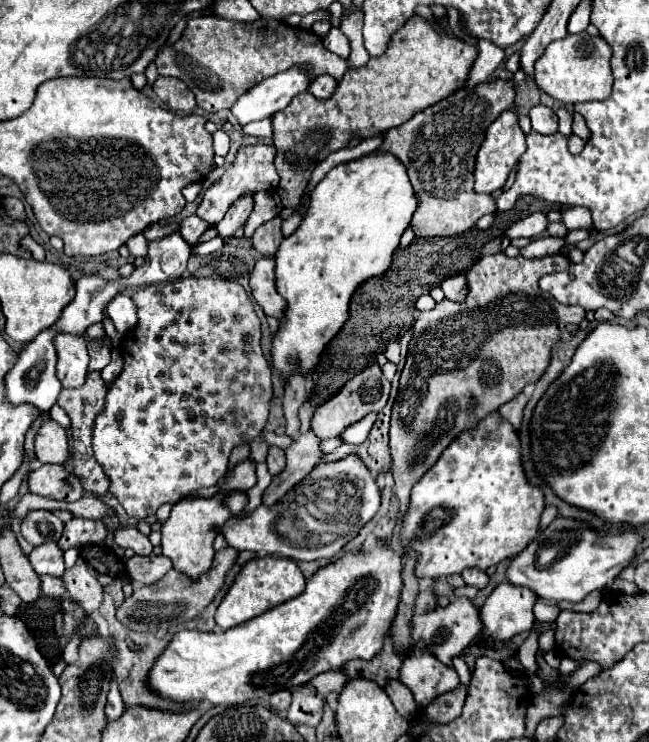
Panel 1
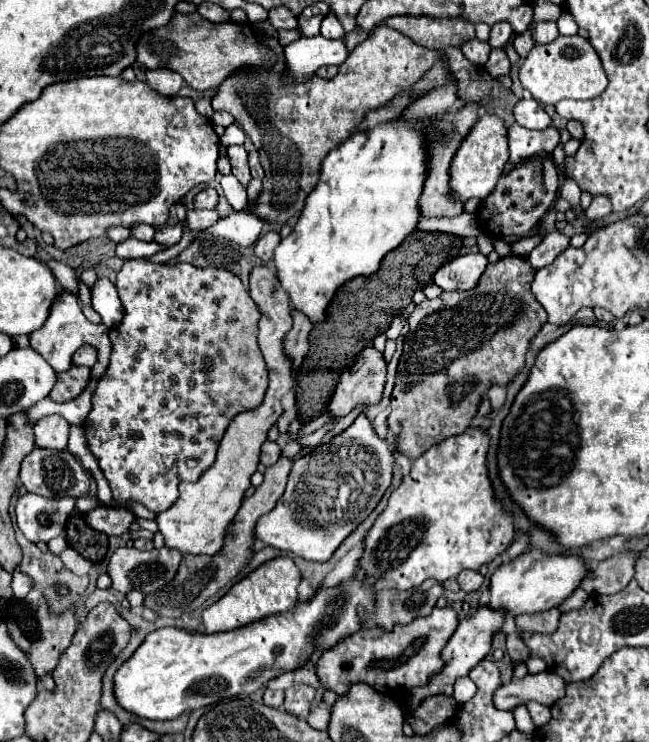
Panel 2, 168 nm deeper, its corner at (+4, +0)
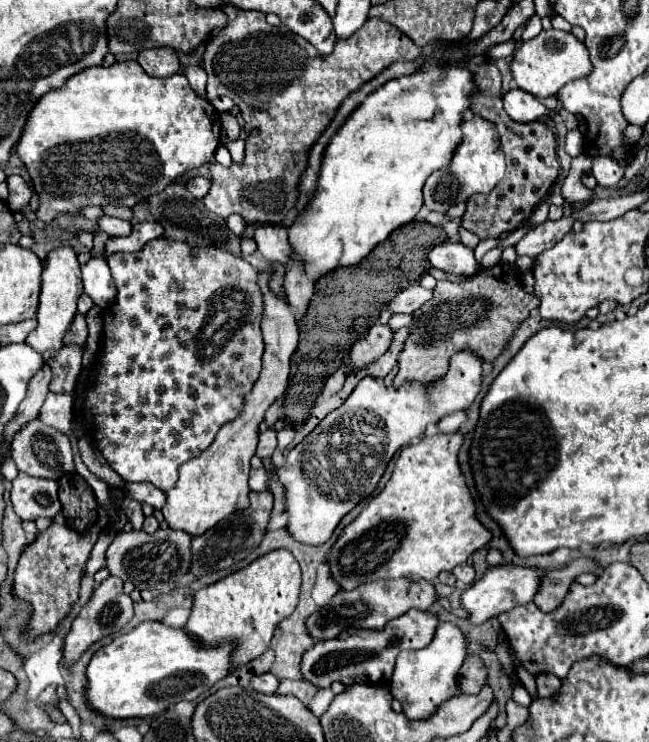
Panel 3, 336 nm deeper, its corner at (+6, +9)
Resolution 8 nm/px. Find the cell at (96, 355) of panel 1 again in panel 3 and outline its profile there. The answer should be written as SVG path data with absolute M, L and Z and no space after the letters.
M76 313L76 321L72 321L72 325L68 329L68 335L64 335L64 345L70 345L70 343L84 345L86 337L88 337L88 327L86 327L84 315Z

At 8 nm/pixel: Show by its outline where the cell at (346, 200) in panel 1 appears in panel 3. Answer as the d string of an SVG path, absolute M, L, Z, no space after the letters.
M440 63L426 71L416 71L384 83L344 121L324 151L314 201L310 201L304 213L300 213L288 229L290 245L302 255L306 275L312 281L336 267L360 263L394 229L416 217L422 207L424 181L432 171L448 165L454 149L458 149L462 141L460 123L464 111L470 109L470 95L474 91L476 83L470 69L458 63Z

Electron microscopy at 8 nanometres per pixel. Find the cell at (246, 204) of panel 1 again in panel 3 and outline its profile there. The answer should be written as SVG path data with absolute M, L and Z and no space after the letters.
M226 111L226 113L220 115L220 119L222 119L222 127L224 127L224 131L226 131L232 139L236 139L238 133L240 133L240 125L238 125L236 117L234 117L230 111Z

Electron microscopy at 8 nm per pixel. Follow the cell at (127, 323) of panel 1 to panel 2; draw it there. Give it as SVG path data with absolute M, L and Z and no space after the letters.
M100 278L92 288L92 308L102 316L102 324L108 328L114 328L118 322L122 322L122 302L116 286L108 278Z

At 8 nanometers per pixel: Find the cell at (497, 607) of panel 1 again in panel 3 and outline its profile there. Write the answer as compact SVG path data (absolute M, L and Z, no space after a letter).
M440 623L434 633L434 639L424 649L400 653L390 681L390 691L402 703L402 711L408 719L420 721L432 717L432 713L436 713L436 709L458 691L454 677L460 671L464 657L466 639L452 623Z

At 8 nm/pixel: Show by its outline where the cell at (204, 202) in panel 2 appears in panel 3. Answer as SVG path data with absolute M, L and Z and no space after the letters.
M192 177L186 181L186 189L196 197L196 199L202 199L208 189L210 189L210 181L206 177Z

